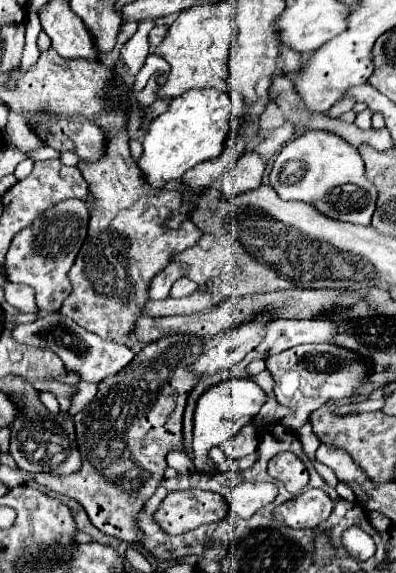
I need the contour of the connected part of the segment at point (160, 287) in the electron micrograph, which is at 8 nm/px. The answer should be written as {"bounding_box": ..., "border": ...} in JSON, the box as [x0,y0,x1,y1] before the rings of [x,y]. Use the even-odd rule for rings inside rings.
{"bounding_box":[148,264,182,300],"border":[[[168,264],[166,270],[160,270],[160,272],[150,280],[150,286],[148,286],[148,298],[152,298],[152,300],[168,298],[170,288],[174,286],[174,282],[176,282],[180,276],[182,276],[182,266]]]}

